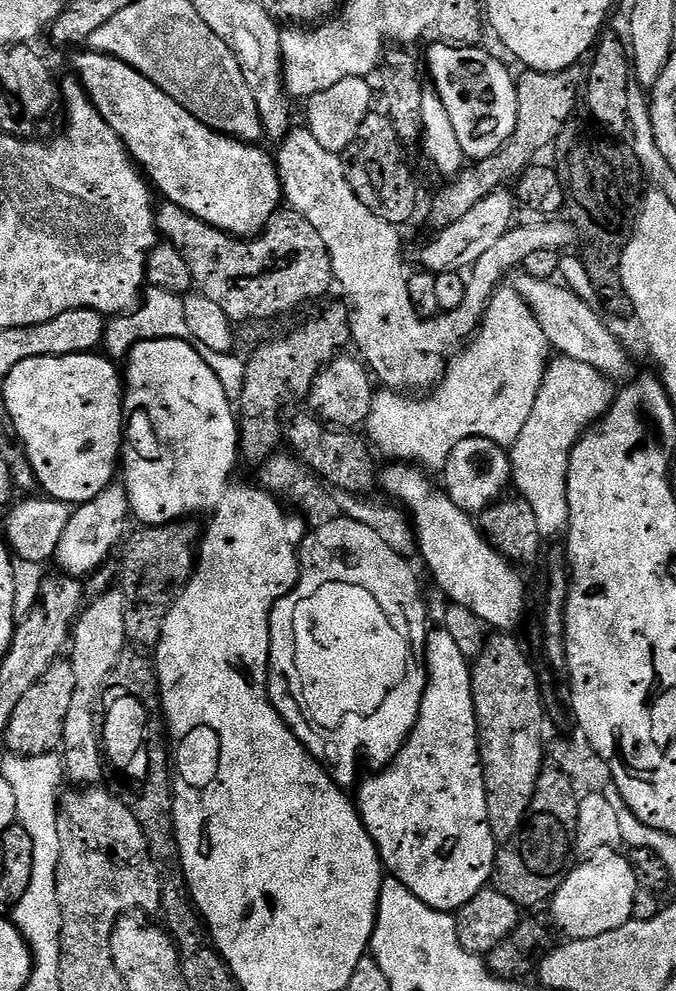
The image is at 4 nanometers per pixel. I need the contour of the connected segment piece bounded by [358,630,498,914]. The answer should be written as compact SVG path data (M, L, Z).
M448 631L441 633L441 640L446 643L445 646L434 646L434 644L425 647L425 666L424 672L428 674L426 688L422 690L422 700L419 708L419 714L414 726L402 746L399 753L395 756L384 769L377 771L376 776L372 776L364 785L361 783L360 800L358 799L358 811L360 819L363 820L370 838L376 843L376 848L380 851L380 863L389 873L396 875L395 883L400 883L405 888L408 896L413 896L422 901L426 906L430 906L439 912L455 914L459 912L470 898L474 898L492 879L492 867L496 864L496 853L498 851L498 842L490 830L488 799L486 798L484 767L481 766L479 732L477 730L476 711L473 706L472 692L472 674L471 665L468 658L462 654L458 646L451 640Z

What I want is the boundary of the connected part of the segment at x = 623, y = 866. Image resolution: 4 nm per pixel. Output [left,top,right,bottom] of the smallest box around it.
[550,848,638,938]

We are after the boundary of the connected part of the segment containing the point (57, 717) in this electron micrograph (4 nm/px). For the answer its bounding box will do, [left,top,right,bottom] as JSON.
[4,658,77,758]

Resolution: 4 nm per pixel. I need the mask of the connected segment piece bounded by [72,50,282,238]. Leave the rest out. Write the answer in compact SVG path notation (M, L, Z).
M80 50L76 57L72 60L72 68L75 79L80 81L84 88L84 93L92 100L92 105L98 110L98 114L102 114L102 118L110 126L110 130L114 130L114 134L118 134L118 138L123 144L128 145L128 154L136 161L137 165L142 169L145 177L154 185L155 191L164 195L163 199L169 204L177 204L182 210L186 210L190 214L194 214L194 218L198 218L202 222L206 222L211 228L217 228L228 233L229 236L237 238L257 237L267 228L272 217L282 208L282 187L280 182L277 161L267 156L262 149L256 148L255 143L245 142L243 140L234 140L230 136L223 136L221 132L210 130L207 124L198 122L198 118L194 118L194 114L190 114L181 104L174 102L174 98L170 98L158 86L154 86L154 82L150 82L138 70L134 70L126 62L116 60L112 56L104 56L101 52L91 50Z

